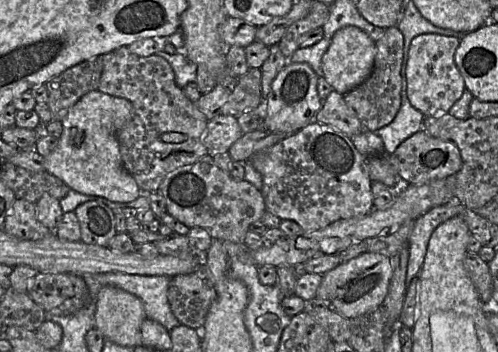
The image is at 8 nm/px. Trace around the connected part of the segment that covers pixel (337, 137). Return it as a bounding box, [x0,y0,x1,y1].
[248,121,374,232]

